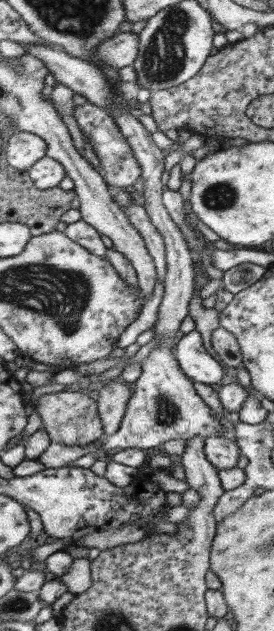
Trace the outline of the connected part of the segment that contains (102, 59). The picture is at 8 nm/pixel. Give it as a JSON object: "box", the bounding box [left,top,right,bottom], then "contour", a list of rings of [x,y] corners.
{"box":[94,33,141,67],"contour":[[[120,33],[112,39],[103,42],[94,56],[101,64],[115,67],[134,65],[140,52],[141,37],[137,33]]]}

